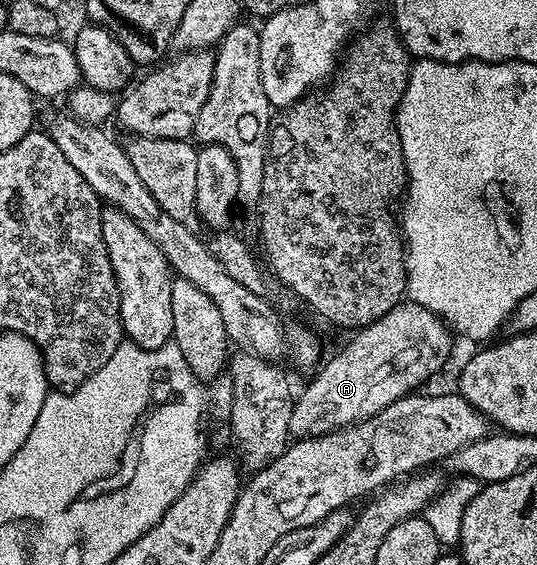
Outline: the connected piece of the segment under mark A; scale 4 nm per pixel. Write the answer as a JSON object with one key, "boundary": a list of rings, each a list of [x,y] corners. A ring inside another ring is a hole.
{"boundary":[[[410,301],[396,303],[389,313],[375,319],[367,327],[358,328],[352,335],[355,336],[328,363],[326,360],[312,374],[316,375],[308,381],[307,388],[300,395],[298,392],[289,417],[290,434],[296,440],[312,439],[315,435],[327,435],[342,427],[350,427],[353,423],[381,413],[381,409],[393,405],[393,401],[418,392],[426,379],[433,378],[446,365],[453,340],[452,332],[439,316]]]}

